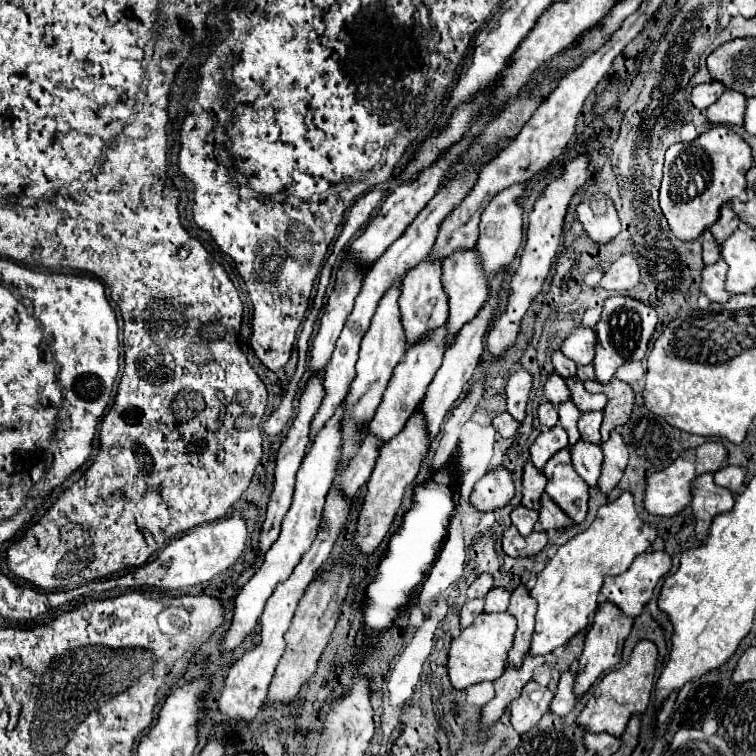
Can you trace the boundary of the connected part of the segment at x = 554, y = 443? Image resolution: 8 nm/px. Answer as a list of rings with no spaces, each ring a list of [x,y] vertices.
[[[554,426],[552,430],[546,430],[542,432],[534,444],[530,446],[530,458],[532,458],[532,464],[542,470],[544,464],[550,460],[550,456],[554,456],[554,452],[562,450],[568,446],[568,436],[564,432],[562,426]]]

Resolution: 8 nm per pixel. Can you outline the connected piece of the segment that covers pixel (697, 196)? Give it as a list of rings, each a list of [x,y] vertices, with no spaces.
[[[728,126],[710,128],[694,142],[670,146],[660,186],[660,208],[674,236],[682,242],[698,240],[718,220],[724,204],[732,198],[746,200],[746,172],[750,166],[750,146]]]

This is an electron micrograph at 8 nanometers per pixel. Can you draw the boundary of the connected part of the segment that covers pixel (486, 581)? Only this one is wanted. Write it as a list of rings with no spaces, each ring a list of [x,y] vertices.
[[[480,574],[468,588],[468,598],[484,598],[492,588],[494,578],[490,574]]]

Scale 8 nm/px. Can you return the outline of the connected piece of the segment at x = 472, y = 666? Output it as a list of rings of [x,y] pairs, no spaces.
[[[506,612],[478,614],[474,624],[462,630],[460,636],[452,640],[450,658],[448,658],[448,674],[450,674],[452,686],[464,690],[484,680],[492,680],[492,682],[498,680],[506,670],[506,656],[514,642],[514,628],[516,628],[516,620]]]

